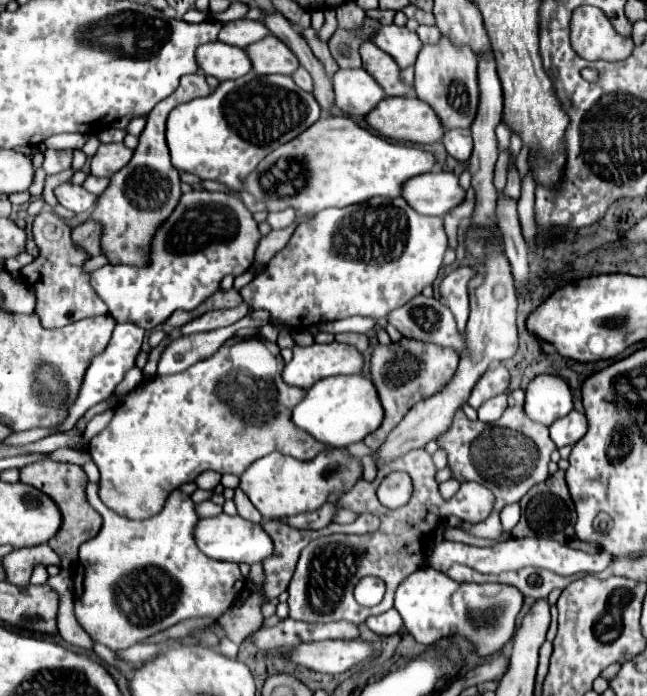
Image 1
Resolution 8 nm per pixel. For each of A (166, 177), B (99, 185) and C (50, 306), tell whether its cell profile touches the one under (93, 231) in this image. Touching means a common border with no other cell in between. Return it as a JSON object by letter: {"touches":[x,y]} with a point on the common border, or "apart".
{"A":{"touches":[102,231]},"B":"apart","C":{"touches":[78,245]}}

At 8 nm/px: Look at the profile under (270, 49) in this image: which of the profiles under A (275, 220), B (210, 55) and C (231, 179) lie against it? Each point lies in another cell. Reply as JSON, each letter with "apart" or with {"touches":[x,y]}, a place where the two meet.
{"A":"apart","B":{"touches":[249,58]},"C":{"touches":[270,74]}}

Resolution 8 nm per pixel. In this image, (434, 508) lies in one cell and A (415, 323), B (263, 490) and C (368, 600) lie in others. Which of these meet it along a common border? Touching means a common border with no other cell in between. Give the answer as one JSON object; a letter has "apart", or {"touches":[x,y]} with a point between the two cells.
{"A":"apart","B":{"touches":[351,487]},"C":{"touches":[360,580]}}

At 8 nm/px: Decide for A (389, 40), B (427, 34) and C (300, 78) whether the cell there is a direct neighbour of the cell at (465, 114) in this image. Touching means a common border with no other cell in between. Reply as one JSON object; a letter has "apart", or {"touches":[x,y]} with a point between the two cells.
{"A":{"touches":[418,54]},"B":{"touches":[433,44]},"C":"apart"}

